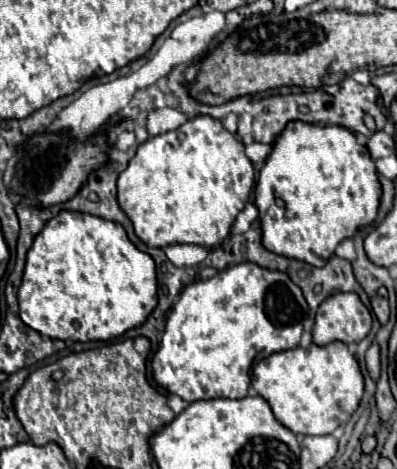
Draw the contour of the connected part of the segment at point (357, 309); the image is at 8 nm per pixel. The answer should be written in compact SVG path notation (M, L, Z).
M334 293L316 311L312 341L328 345L342 341L346 345L360 343L370 331L370 311L356 293Z

